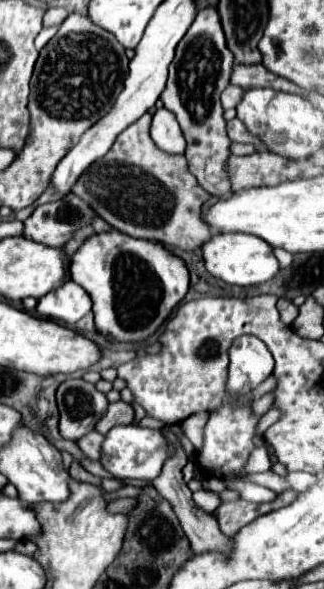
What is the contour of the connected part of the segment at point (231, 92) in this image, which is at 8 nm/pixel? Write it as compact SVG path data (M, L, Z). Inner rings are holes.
M229 84L223 94L221 94L221 102L223 102L223 108L235 108L237 106L237 100L245 94L243 88L237 88L233 84Z

